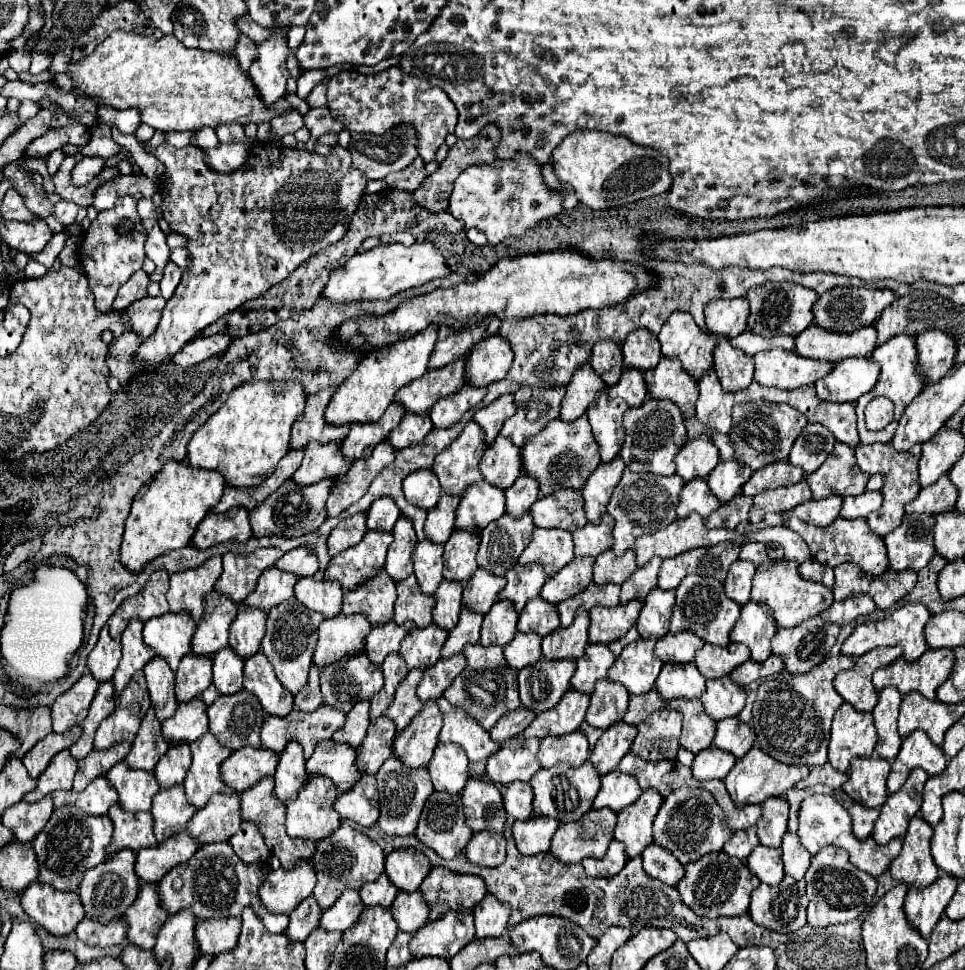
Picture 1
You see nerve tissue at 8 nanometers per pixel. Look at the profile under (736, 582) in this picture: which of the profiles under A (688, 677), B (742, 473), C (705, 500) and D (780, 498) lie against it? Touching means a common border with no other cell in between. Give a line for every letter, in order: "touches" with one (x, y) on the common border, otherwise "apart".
A: apart
B: apart
C: apart
D: apart

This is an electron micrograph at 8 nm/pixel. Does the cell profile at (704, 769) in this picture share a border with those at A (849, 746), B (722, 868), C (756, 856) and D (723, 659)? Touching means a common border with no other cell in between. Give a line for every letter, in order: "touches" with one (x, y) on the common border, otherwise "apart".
A: apart
B: apart
C: apart
D: apart

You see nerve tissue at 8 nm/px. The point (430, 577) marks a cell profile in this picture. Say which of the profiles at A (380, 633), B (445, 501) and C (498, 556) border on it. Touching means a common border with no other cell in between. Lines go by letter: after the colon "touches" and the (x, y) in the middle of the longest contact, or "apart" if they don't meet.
A: apart
B: touches (432, 541)
C: apart

